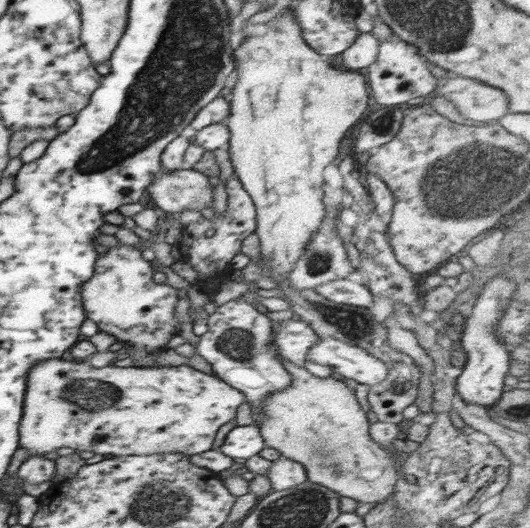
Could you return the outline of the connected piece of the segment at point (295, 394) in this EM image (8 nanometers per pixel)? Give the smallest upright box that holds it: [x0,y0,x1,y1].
[257,321,402,505]

